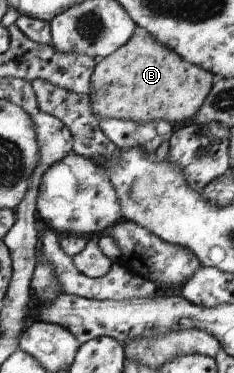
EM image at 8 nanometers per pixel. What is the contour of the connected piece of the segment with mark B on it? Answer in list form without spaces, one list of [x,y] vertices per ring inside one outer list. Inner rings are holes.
[[[137,26],[126,46],[98,61],[92,75],[92,112],[100,120],[119,118],[140,124],[167,120],[182,126],[194,121],[202,110],[216,79],[213,72],[186,62],[176,50],[160,44],[150,32]]]

